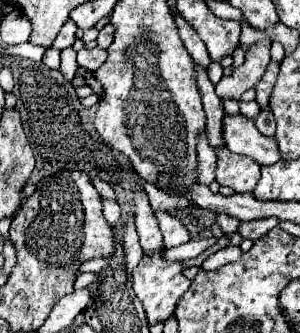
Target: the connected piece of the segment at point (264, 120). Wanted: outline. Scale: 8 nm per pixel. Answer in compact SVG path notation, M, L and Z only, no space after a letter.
M261 110L261 114L255 118L255 126L263 136L273 136L275 134L275 118L269 110Z

